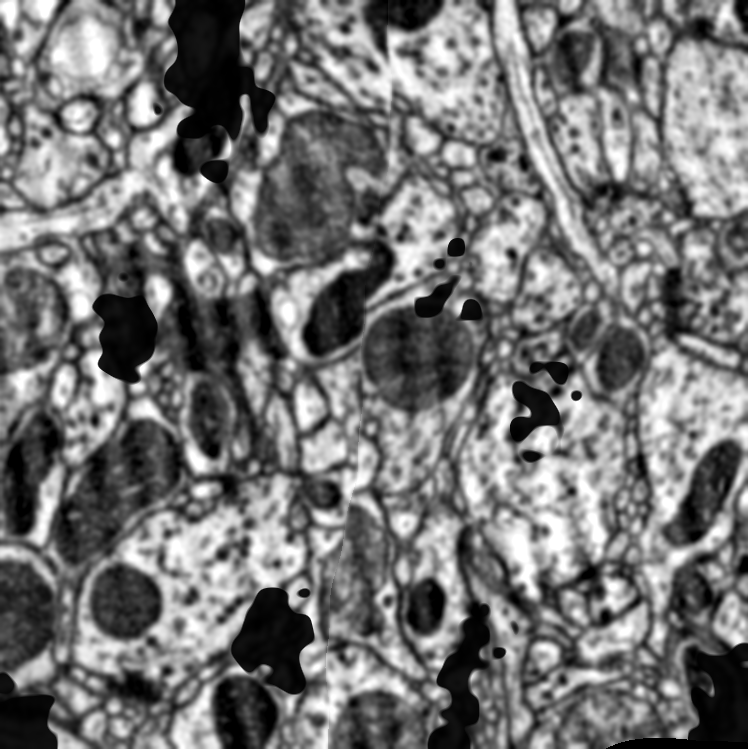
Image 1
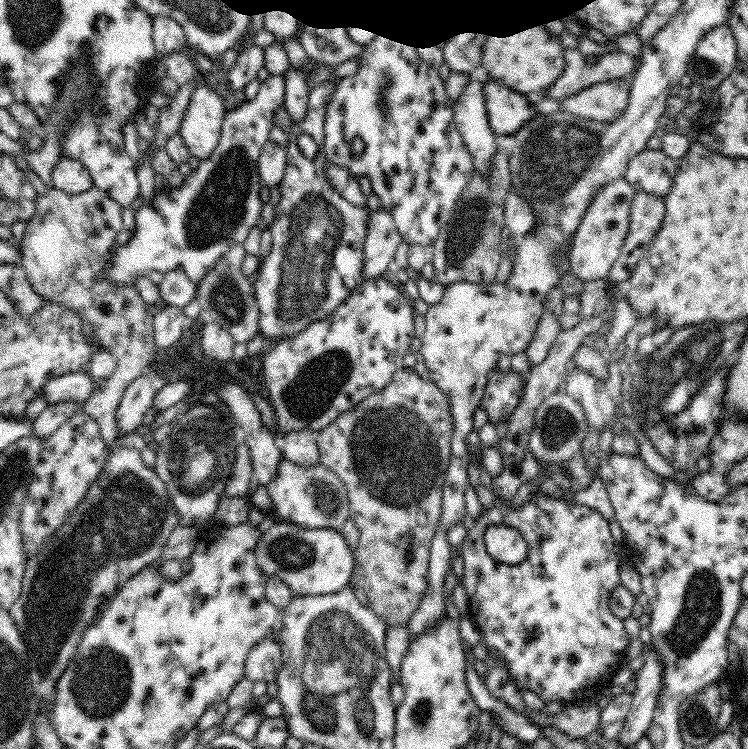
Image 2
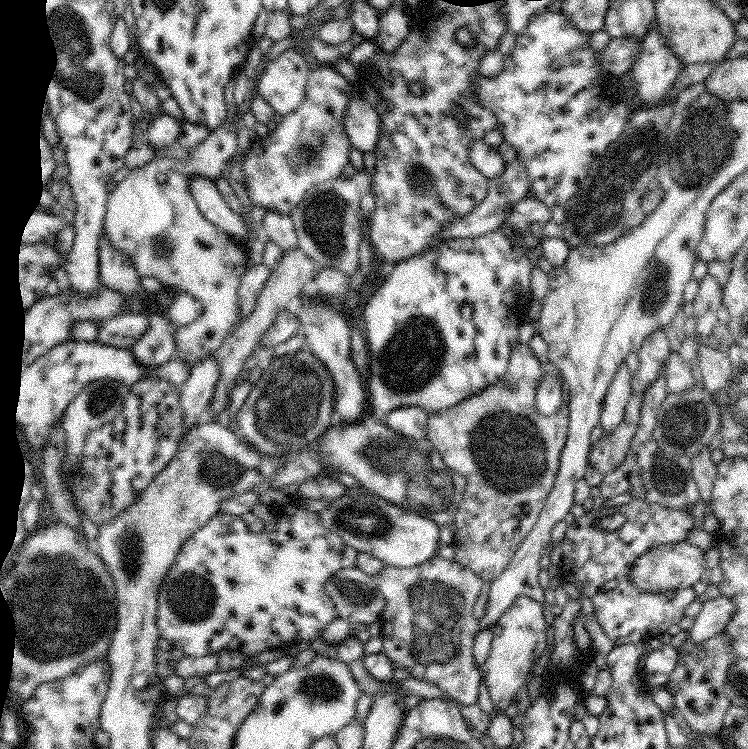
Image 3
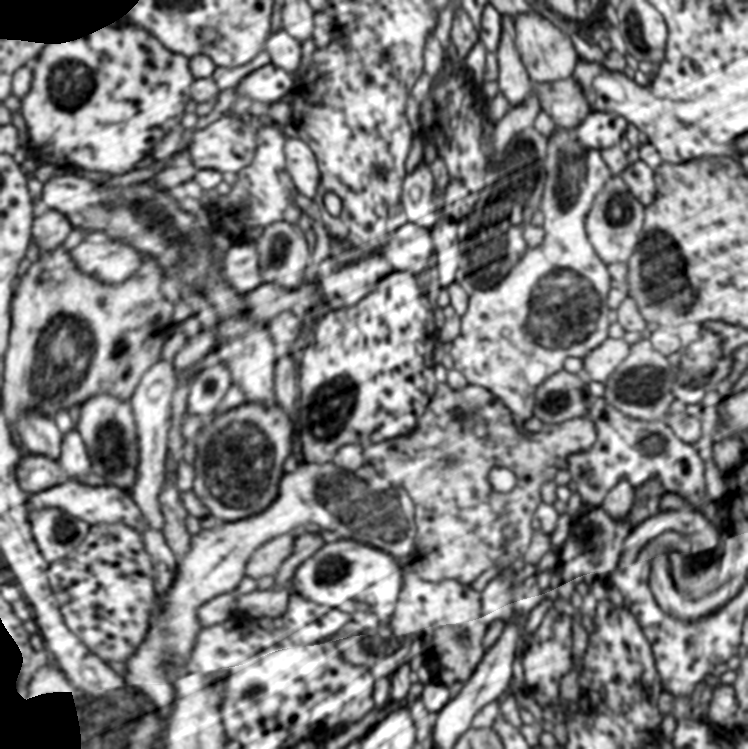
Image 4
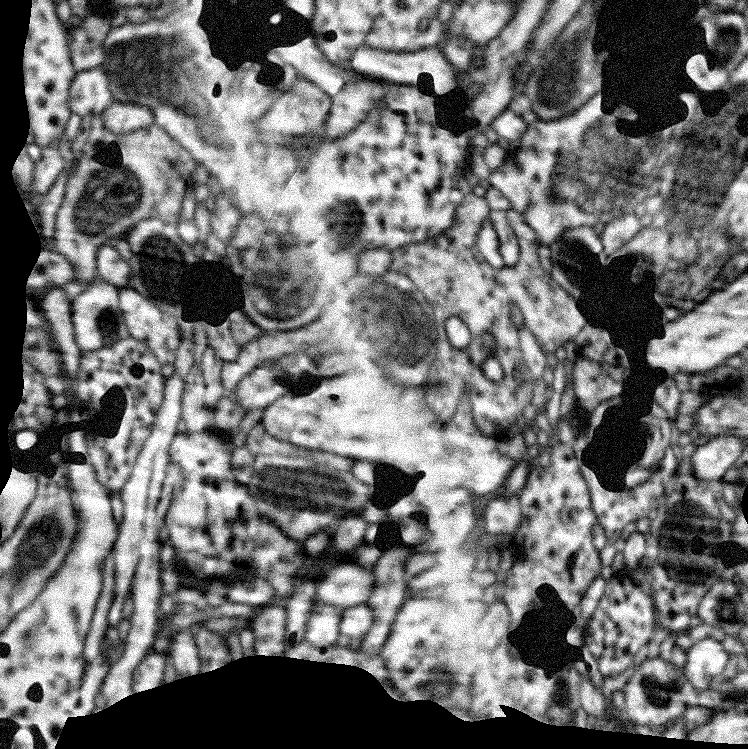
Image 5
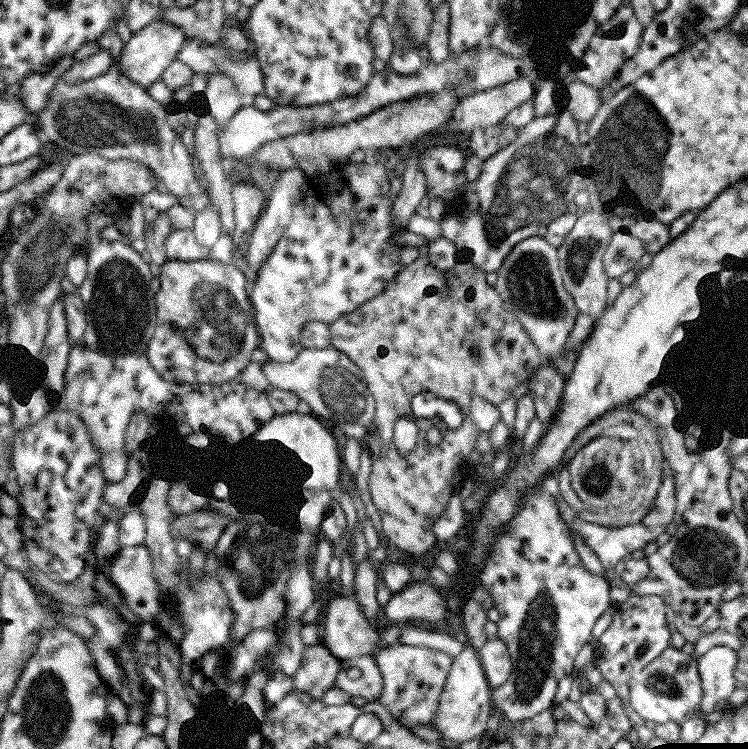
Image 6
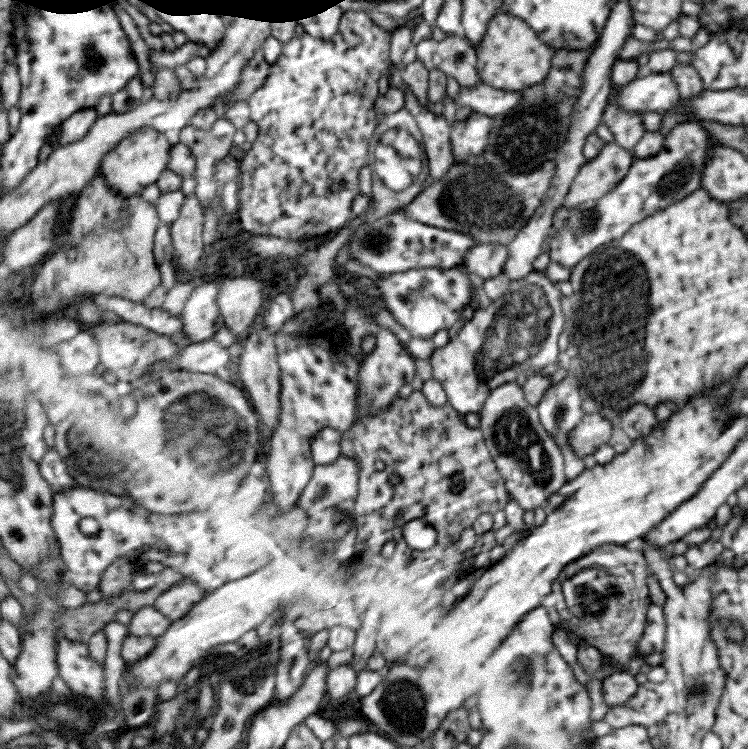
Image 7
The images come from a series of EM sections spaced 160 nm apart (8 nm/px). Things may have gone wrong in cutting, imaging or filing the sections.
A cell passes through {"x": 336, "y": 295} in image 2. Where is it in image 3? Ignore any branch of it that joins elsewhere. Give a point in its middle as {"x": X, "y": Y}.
{"x": 427, "y": 180}

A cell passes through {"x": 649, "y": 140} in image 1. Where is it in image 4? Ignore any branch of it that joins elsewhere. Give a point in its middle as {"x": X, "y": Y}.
{"x": 639, "y": 178}

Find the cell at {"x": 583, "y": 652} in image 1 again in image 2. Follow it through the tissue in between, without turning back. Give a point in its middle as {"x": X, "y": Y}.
{"x": 648, "y": 685}

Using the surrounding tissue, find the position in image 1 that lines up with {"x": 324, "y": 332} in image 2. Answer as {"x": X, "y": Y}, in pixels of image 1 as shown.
{"x": 333, "y": 257}

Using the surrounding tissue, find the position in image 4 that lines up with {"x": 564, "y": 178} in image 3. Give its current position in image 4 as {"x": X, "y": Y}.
{"x": 461, "y": 211}

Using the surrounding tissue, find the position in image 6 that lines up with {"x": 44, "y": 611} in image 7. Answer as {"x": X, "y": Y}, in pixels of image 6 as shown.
{"x": 51, "y": 515}

